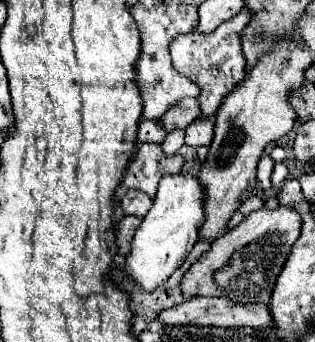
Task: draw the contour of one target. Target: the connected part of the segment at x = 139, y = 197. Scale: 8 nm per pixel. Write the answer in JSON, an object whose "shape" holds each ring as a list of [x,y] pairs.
{"shape":[[[128,190],[122,200],[120,200],[120,206],[124,210],[124,214],[134,214],[134,216],[140,216],[144,218],[152,206],[152,200],[140,192],[140,190]]]}

